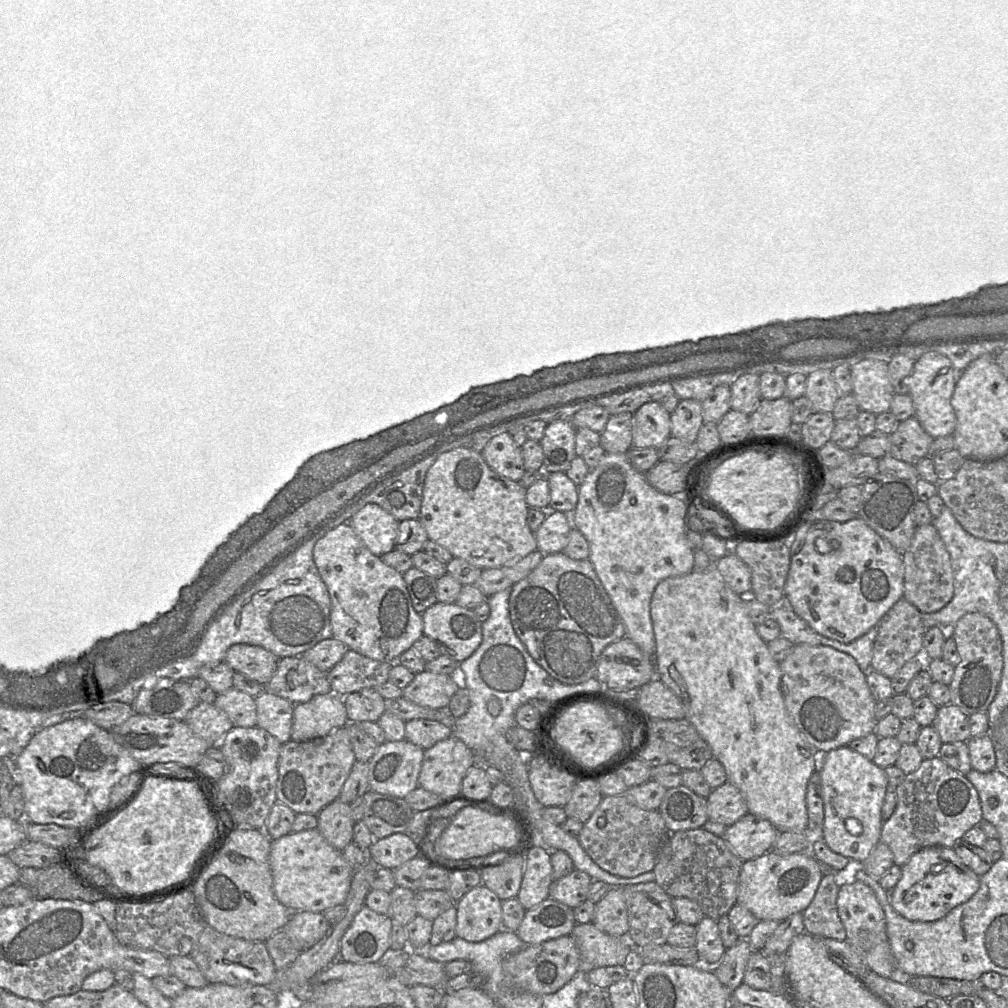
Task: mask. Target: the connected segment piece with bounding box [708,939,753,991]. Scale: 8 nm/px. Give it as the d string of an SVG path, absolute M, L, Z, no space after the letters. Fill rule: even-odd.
M739 939L726 949L717 965L708 968L713 970L721 984L732 991L743 983L746 964L752 951L747 939Z

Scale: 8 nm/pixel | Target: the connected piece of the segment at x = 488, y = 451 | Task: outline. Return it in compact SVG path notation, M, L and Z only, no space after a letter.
M508 433L493 437L481 451L481 455L497 474L515 482L521 480L525 472L522 450Z

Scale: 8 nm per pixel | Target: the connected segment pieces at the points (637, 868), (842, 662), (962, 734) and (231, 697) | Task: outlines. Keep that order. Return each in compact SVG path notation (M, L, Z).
M622 794L603 796L590 818L583 823L577 838L600 868L622 878L634 878L653 870L658 853L669 834L659 810L642 809Z
M796 644L786 658L780 662L780 668L781 691L787 713L805 739L819 751L829 752L874 733L879 721L875 717L877 701L867 684L866 673L860 670L851 655L830 646Z
M953 704L938 707L932 726L937 730L941 742L966 742L970 737L969 716Z
M232 687L217 694L214 705L224 711L235 727L257 726L255 698Z

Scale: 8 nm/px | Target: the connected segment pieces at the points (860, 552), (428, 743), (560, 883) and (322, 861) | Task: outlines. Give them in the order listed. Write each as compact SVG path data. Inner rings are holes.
M856 517L846 522L830 521L821 518L811 518L796 531L795 539L790 544L790 567L787 575L784 595L787 604L815 632L841 643L850 643L875 627L888 610L901 598L904 593L904 564L902 553L899 553L889 542L871 529L862 519Z
M413 719L405 723L405 734L405 739L426 750L452 736L452 728L435 720Z
M574 869L552 882L549 897L574 909L587 899L593 881L586 872Z
M317 829L291 832L272 840L269 863L277 900L294 912L319 912L343 905L354 869L342 851L333 848Z

